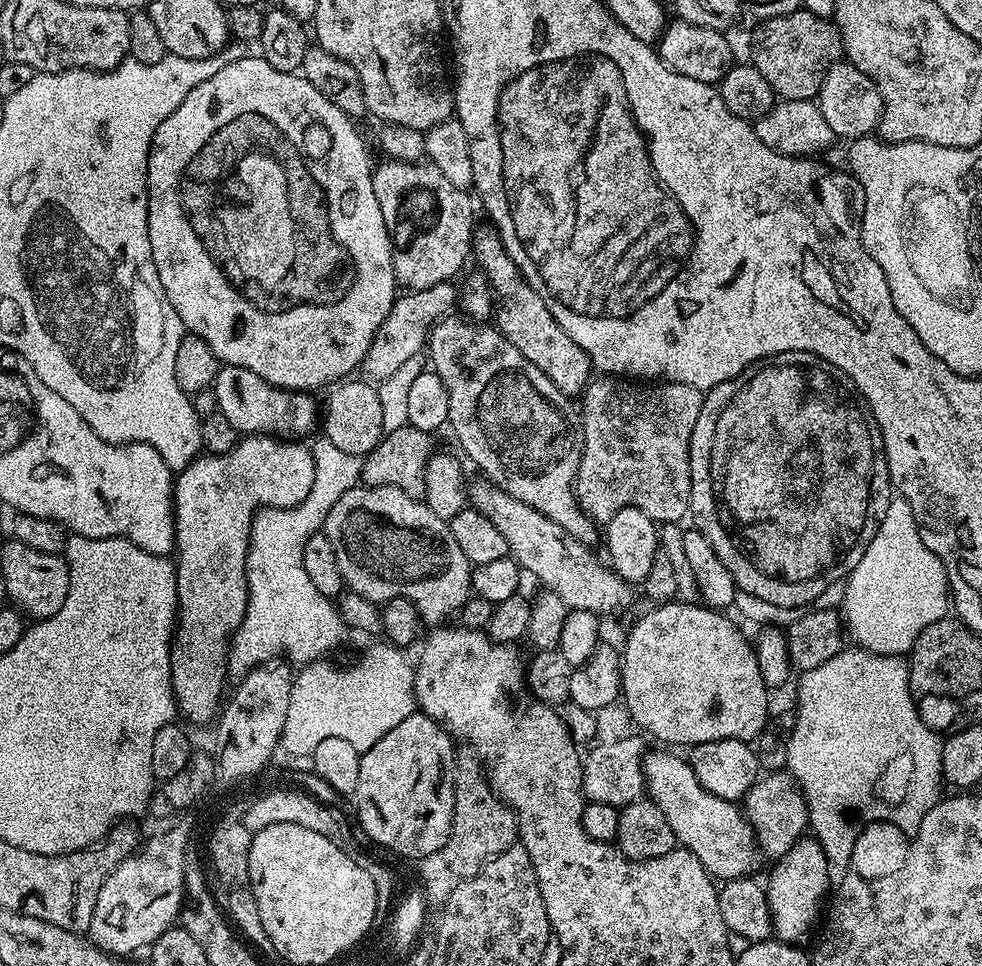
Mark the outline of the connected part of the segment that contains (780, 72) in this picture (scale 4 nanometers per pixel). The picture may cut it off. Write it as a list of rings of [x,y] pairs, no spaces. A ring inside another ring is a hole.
[[[803,10],[791,12],[785,16],[770,16],[763,21],[764,24],[752,36],[752,67],[770,82],[770,86],[776,91],[781,101],[785,100],[816,100],[820,94],[822,78],[826,78],[826,70],[841,59],[844,43],[840,40],[840,31],[835,23],[827,16],[810,14]]]

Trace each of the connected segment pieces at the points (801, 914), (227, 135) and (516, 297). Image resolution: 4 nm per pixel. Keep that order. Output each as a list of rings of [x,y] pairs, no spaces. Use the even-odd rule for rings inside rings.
[[[805,838],[794,846],[790,846],[790,850],[786,850],[786,854],[779,857],[773,864],[776,865],[773,866],[768,880],[766,879],[772,931],[775,939],[784,944],[803,945],[805,943],[803,940],[812,931],[814,931],[813,933],[817,931],[818,921],[822,916],[822,905],[830,892],[830,884],[828,888],[828,872],[830,873],[828,859],[817,840]]]
[[[253,54],[253,56],[244,56],[241,60],[229,59],[222,66],[222,70],[218,70],[218,74],[214,74],[214,78],[210,78],[206,82],[198,82],[198,86],[194,86],[194,90],[190,90],[190,94],[186,94],[182,106],[178,106],[178,110],[174,110],[174,114],[164,117],[158,130],[154,130],[152,149],[148,151],[148,237],[150,238],[154,266],[158,270],[158,278],[162,278],[162,290],[166,290],[166,298],[170,298],[170,306],[174,306],[178,318],[182,318],[185,329],[191,335],[202,338],[206,342],[206,346],[210,346],[210,350],[214,350],[221,365],[242,366],[246,370],[258,374],[258,378],[270,382],[275,388],[283,388],[289,392],[312,394],[317,391],[315,388],[325,387],[324,389],[327,389],[329,386],[351,377],[355,373],[352,371],[355,368],[357,371],[363,365],[364,355],[370,350],[370,342],[374,342],[374,334],[378,334],[378,326],[382,326],[382,322],[386,322],[386,314],[390,314],[392,304],[398,295],[398,285],[394,274],[394,258],[392,257],[392,236],[382,218],[382,210],[378,206],[378,198],[374,194],[374,186],[372,185],[374,164],[373,161],[368,161],[364,140],[360,137],[359,130],[352,124],[355,124],[353,117],[338,110],[338,106],[334,106],[334,102],[330,102],[330,98],[318,94],[318,90],[314,90],[314,86],[310,86],[310,82],[304,79],[303,75],[274,70],[274,66],[270,66],[270,62],[266,62],[263,56]]]
[[[491,222],[477,223],[472,230],[472,252],[474,260],[477,260],[479,271],[486,277],[499,304],[494,312],[494,324],[509,344],[518,346],[530,362],[534,362],[545,374],[552,379],[558,390],[571,398],[576,398],[588,387],[594,376],[592,359],[558,326],[554,314],[542,302],[542,298],[531,286],[518,270],[518,266],[510,258],[506,246],[502,242],[500,232],[496,225]]]

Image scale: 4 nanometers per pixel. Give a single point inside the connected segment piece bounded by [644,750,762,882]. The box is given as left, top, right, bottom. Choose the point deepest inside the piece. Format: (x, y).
(716, 831)

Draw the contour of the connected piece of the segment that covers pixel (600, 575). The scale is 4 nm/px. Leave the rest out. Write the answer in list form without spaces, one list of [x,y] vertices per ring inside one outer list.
[[[487,486],[477,494],[475,508],[490,518],[494,526],[506,538],[508,550],[513,560],[525,573],[537,576],[549,592],[558,594],[571,611],[592,611],[600,618],[611,612],[620,612],[632,604],[633,585],[627,584],[611,567],[596,561],[596,556],[587,544],[580,544],[575,538],[556,525],[549,516],[526,506],[500,488]]]

